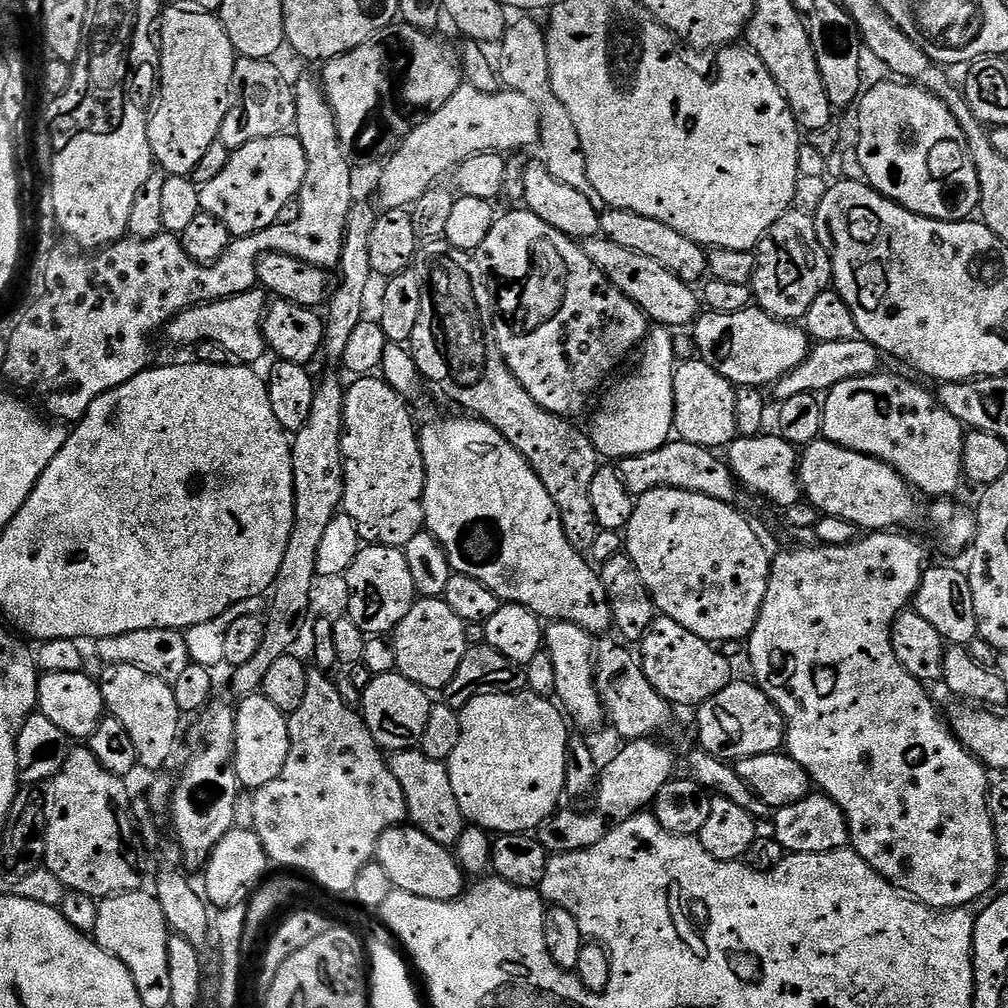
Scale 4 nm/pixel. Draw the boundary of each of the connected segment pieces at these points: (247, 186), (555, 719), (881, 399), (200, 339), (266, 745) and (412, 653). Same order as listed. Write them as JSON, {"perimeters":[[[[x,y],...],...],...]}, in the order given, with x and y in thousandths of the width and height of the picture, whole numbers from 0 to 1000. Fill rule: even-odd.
{"perimeters":[[[[293,133],[244,141],[227,154],[220,173],[198,187],[199,207],[216,216],[231,236],[256,232],[275,221],[282,205],[297,195],[305,164],[304,149]]],[[[499,687],[498,688],[482,688],[470,692],[461,702],[455,703],[456,719],[458,720],[458,732],[454,732],[454,741],[450,748],[442,755],[446,778],[450,782],[450,790],[457,808],[465,818],[478,821],[488,827],[524,827],[535,822],[548,813],[550,807],[557,801],[556,789],[561,789],[562,783],[562,760],[563,759],[563,740],[565,729],[563,730],[564,715],[561,707],[543,690],[532,690],[529,687]]],[[[874,367],[866,373],[856,373],[855,375],[843,375],[839,379],[831,379],[831,383],[827,383],[816,394],[817,403],[817,427],[815,430],[816,436],[827,438],[831,442],[835,442],[839,446],[847,446],[854,448],[860,452],[866,452],[868,456],[879,458],[895,475],[901,477],[910,489],[918,488],[921,494],[944,494],[949,490],[948,487],[952,484],[952,476],[956,472],[956,434],[958,426],[956,422],[950,419],[950,415],[946,415],[946,411],[942,411],[942,407],[938,407],[938,403],[934,401],[928,392],[925,393],[913,381],[908,381],[905,377],[900,377],[897,373],[888,373],[885,369]]],[[[252,284],[235,294],[225,294],[219,298],[209,298],[206,302],[197,302],[178,310],[167,318],[165,330],[175,341],[187,347],[193,346],[195,341],[212,339],[228,351],[239,361],[247,363],[257,362],[262,349],[267,348],[266,336],[262,334],[262,314],[266,313],[268,294],[261,285]]],[[[260,688],[241,691],[233,699],[233,704],[234,771],[238,774],[239,783],[253,784],[264,780],[264,776],[272,776],[272,772],[280,768],[280,760],[284,760],[284,752],[288,748],[286,710]]],[[[417,593],[399,613],[388,632],[393,650],[393,666],[422,685],[438,685],[450,673],[454,661],[458,661],[458,653],[462,649],[465,637],[462,633],[460,616],[446,605],[439,593]]]]}

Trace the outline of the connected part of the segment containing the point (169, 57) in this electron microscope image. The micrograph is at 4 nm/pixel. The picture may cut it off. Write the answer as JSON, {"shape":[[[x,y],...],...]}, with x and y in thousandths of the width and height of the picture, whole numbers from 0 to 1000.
{"shape":[[[186,7],[171,8],[162,13],[161,19],[157,24],[157,57],[159,56],[159,79],[157,75],[157,91],[159,87],[159,104],[156,105],[155,111],[150,112],[147,121],[147,136],[149,137],[149,145],[151,146],[152,160],[157,164],[158,170],[167,175],[185,175],[189,176],[190,171],[196,165],[196,161],[200,161],[200,153],[204,153],[204,149],[208,149],[208,145],[215,142],[220,129],[220,121],[224,117],[224,113],[230,107],[232,98],[232,80],[234,78],[234,62],[236,53],[232,45],[228,42],[228,38],[222,29],[222,23],[217,15],[201,10],[188,10]]]}

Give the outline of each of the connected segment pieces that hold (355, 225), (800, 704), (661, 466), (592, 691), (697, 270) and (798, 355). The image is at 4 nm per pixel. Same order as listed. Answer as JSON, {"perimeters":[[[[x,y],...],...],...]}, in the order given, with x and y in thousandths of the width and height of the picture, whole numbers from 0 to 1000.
{"perimeters":[[[[354,200],[349,204],[349,212],[345,217],[345,228],[341,237],[341,248],[337,257],[335,273],[337,283],[332,283],[331,297],[328,299],[329,307],[323,310],[321,323],[320,348],[333,359],[340,358],[343,351],[343,343],[347,339],[347,331],[351,331],[351,323],[355,323],[363,316],[361,301],[365,298],[365,285],[371,279],[371,271],[367,264],[367,232],[371,228],[371,222],[375,213],[374,207],[365,202]]],[[[809,542],[810,544],[782,544],[779,548],[774,548],[765,553],[764,563],[762,564],[762,584],[760,585],[760,593],[756,597],[756,605],[752,609],[752,617],[748,621],[748,625],[743,629],[740,642],[742,642],[742,655],[746,658],[746,667],[748,670],[748,678],[759,687],[764,692],[764,696],[768,700],[772,700],[772,704],[778,710],[778,721],[780,723],[780,746],[781,749],[788,752],[788,756],[792,756],[797,760],[803,768],[805,777],[810,778],[814,787],[822,790],[828,798],[837,805],[837,810],[841,813],[841,828],[843,837],[847,844],[854,849],[860,857],[863,858],[868,865],[875,871],[879,871],[888,881],[893,882],[898,889],[905,890],[906,893],[912,893],[914,897],[920,901],[928,901],[936,903],[938,901],[955,901],[964,899],[971,889],[979,887],[983,881],[987,882],[990,877],[992,867],[992,859],[994,850],[992,844],[988,842],[988,828],[986,827],[986,819],[984,818],[984,809],[980,803],[980,783],[982,781],[981,763],[977,762],[972,757],[970,751],[965,750],[959,742],[954,740],[954,736],[947,728],[944,727],[941,715],[933,711],[933,706],[929,703],[929,698],[925,695],[925,690],[920,687],[918,680],[911,673],[903,671],[899,664],[895,661],[895,657],[891,657],[891,653],[887,649],[887,641],[885,640],[885,619],[891,613],[891,609],[898,606],[906,598],[909,586],[913,580],[913,575],[917,571],[919,557],[917,557],[917,548],[913,544],[853,544],[854,542],[842,542],[840,544],[823,544],[820,542]]],[[[668,435],[653,446],[645,446],[645,450],[622,452],[614,457],[613,467],[619,476],[619,481],[627,487],[628,493],[640,492],[645,486],[654,484],[672,484],[682,488],[700,490],[709,496],[729,501],[730,495],[736,491],[736,485],[730,479],[730,471],[722,462],[721,455],[714,456],[705,444],[697,444],[674,435]]],[[[553,615],[543,620],[540,643],[546,649],[546,657],[550,657],[551,693],[562,707],[563,713],[575,722],[591,722],[595,717],[598,719],[601,707],[591,684],[588,628],[577,625],[577,621],[569,617]]],[[[608,206],[596,213],[595,229],[598,237],[610,240],[621,248],[629,248],[629,252],[649,256],[653,264],[661,264],[661,268],[677,276],[677,280],[690,284],[702,274],[702,252],[698,243],[681,236],[681,232],[673,232],[673,228],[661,224],[661,220],[649,220],[649,216],[637,216],[637,212]]],[[[752,304],[732,312],[699,309],[691,316],[688,328],[693,356],[699,357],[709,369],[716,371],[716,375],[734,385],[769,383],[777,373],[788,368],[804,348],[804,334],[797,324],[769,317]]]]}

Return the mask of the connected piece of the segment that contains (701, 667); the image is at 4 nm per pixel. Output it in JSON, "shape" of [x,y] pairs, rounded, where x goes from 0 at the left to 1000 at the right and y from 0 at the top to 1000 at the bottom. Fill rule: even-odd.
{"shape":[[[658,609],[652,610],[647,624],[634,636],[633,643],[633,654],[645,681],[668,700],[698,698],[728,674],[725,657],[710,644],[713,642],[707,636],[685,629],[681,621],[673,621],[669,613]]]}

